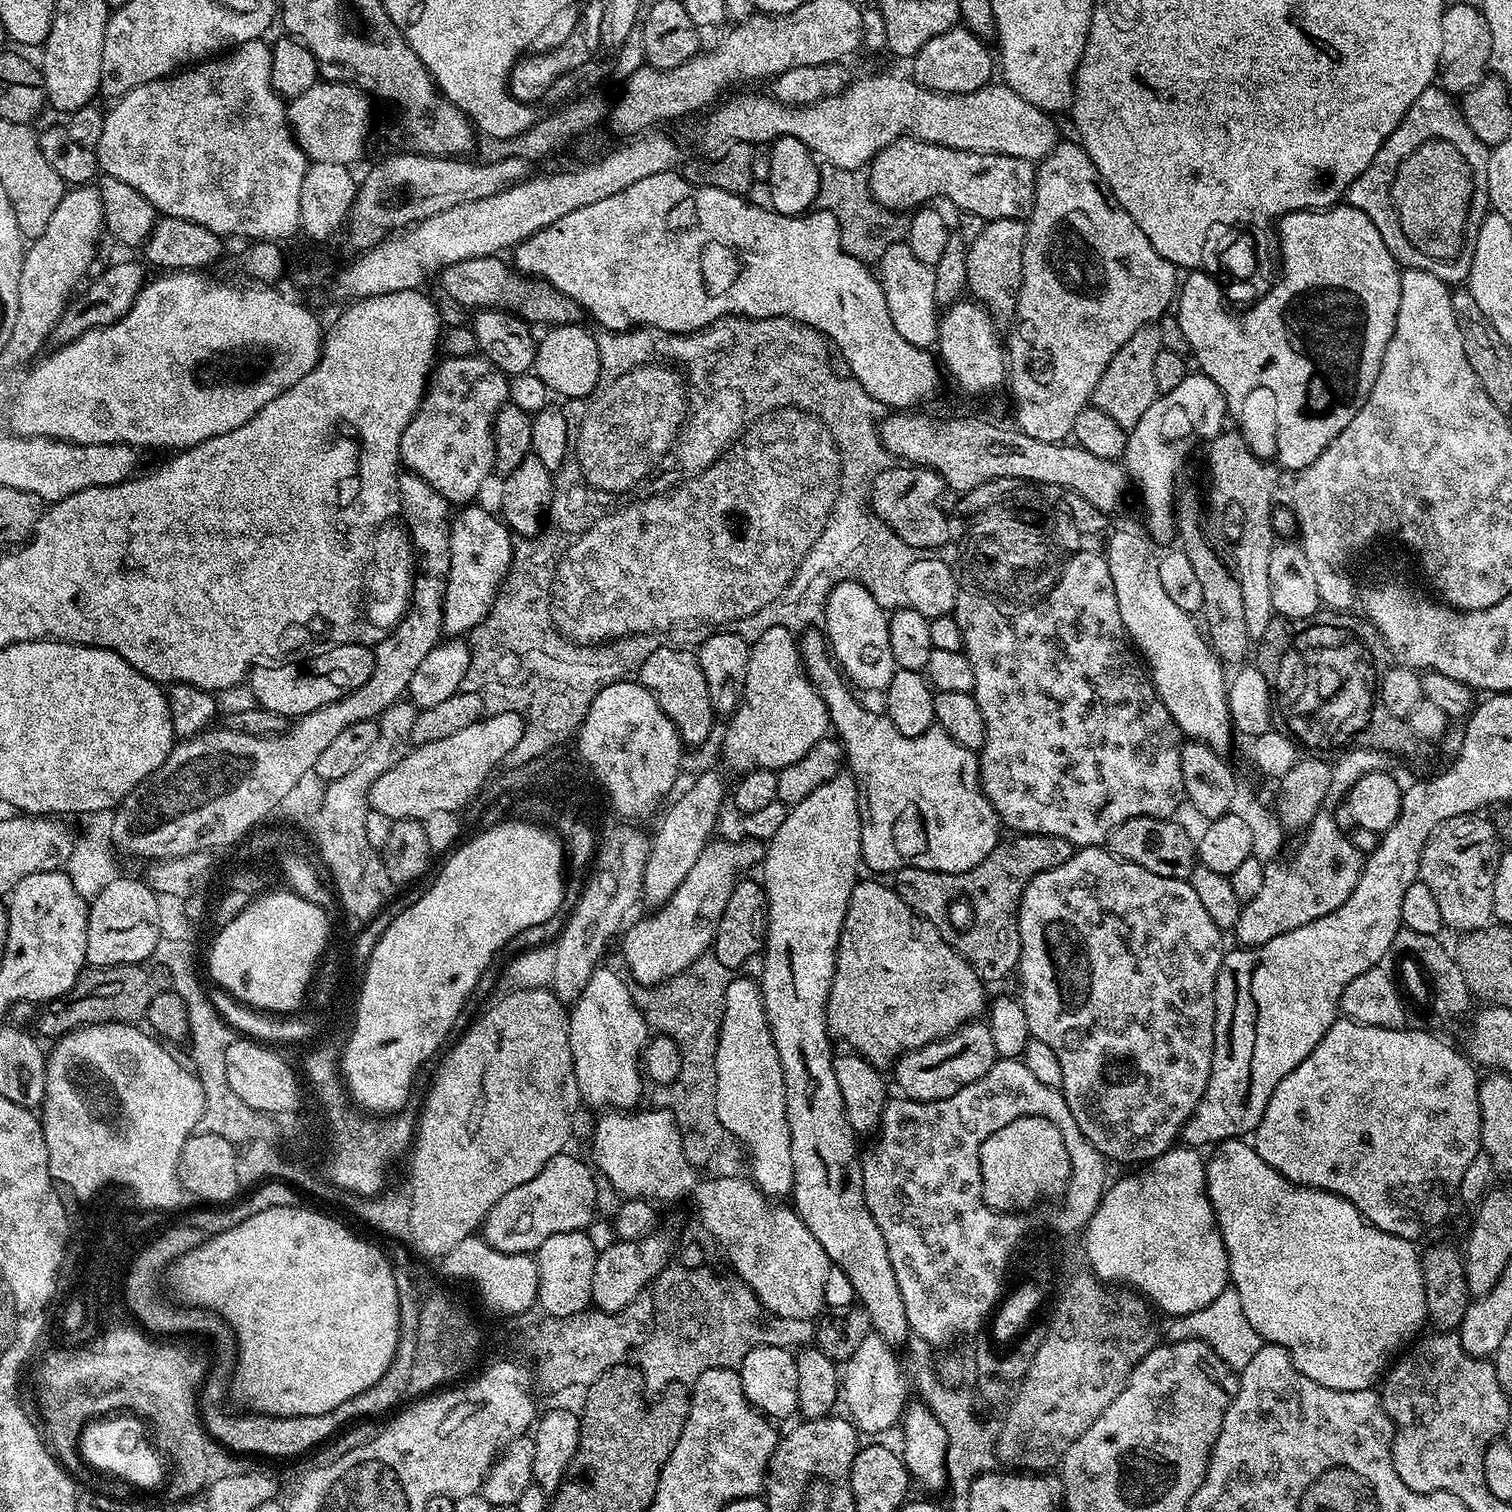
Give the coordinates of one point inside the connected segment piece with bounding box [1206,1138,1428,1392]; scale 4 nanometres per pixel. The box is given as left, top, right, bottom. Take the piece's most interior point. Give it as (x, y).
(1313, 1276)

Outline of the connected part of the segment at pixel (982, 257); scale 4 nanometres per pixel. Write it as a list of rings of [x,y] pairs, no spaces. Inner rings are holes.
[[[989,220],[982,234],[967,245],[967,291],[976,303],[984,305],[997,322],[1011,321],[1016,315],[1016,299],[1022,286],[1022,254],[1028,229],[1024,220]]]

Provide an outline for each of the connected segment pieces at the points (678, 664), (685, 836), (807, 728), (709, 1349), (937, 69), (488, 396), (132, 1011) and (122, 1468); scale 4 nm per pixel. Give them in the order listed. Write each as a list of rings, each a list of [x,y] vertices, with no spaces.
[[[669,646],[654,650],[642,662],[638,682],[662,706],[662,710],[674,722],[681,741],[685,745],[700,744],[712,732],[714,713],[706,690],[706,674],[702,674],[699,655],[684,646]]]
[[[704,772],[668,809],[664,812],[664,817],[660,820],[660,825],[656,828],[656,837],[653,835],[650,840],[649,854],[646,858],[643,899],[649,900],[652,906],[664,904],[682,886],[682,878],[690,874],[694,861],[698,859],[698,854],[713,839],[712,831],[716,828],[716,819],[720,816],[720,807],[726,804],[726,788],[724,792],[724,780],[716,772]]]
[[[776,626],[750,644],[744,697],[727,724],[728,729],[724,732],[724,760],[736,774],[753,772],[759,768],[779,770],[790,766],[790,762],[798,762],[798,758],[802,758],[802,754],[806,754],[806,750],[810,750],[814,742],[823,740],[829,735],[828,711],[818,690],[812,685],[812,679],[804,671],[800,646],[792,630]]]
[[[672,1262],[660,1271],[650,1285],[655,1302],[655,1318],[652,1331],[648,1333],[646,1341],[648,1353],[645,1354],[644,1360],[648,1365],[643,1365],[642,1368],[644,1386],[649,1393],[663,1393],[669,1386],[676,1386],[676,1383],[687,1385],[711,1368],[736,1368],[740,1361],[746,1358],[746,1354],[750,1354],[750,1350],[760,1344],[770,1343],[784,1346],[789,1343],[787,1341],[789,1321],[777,1319],[772,1322],[776,1324],[768,1324],[763,1328],[760,1325],[762,1312],[752,1291],[745,1288],[740,1282],[727,1284],[718,1273],[711,1272],[710,1268],[708,1266],[687,1268],[679,1262]]]
[[[957,26],[930,38],[915,56],[911,57],[911,79],[923,84],[931,92],[957,92],[966,94],[986,86],[992,79],[994,56],[988,53],[989,45],[979,40],[969,28]]]
[[[477,354],[466,358],[453,356],[441,359],[435,365],[434,375],[424,393],[424,401],[420,409],[410,418],[406,430],[402,430],[400,439],[400,463],[407,471],[414,472],[426,481],[442,498],[446,498],[449,505],[468,506],[484,488],[488,475],[493,475],[496,463],[494,438],[492,437],[492,422],[496,418],[496,411],[508,398],[509,377],[498,371],[491,362]]]
[[[159,962],[119,964],[113,968],[89,967],[71,990],[47,1001],[39,1009],[34,1028],[41,1037],[59,1038],[87,1024],[103,1024],[105,1021],[118,1024],[140,1022],[145,1019],[150,1002],[169,988],[168,969]]]
[[[118,1414],[92,1421],[83,1428],[79,1438],[81,1461],[114,1475],[112,1477],[135,1489],[150,1490],[160,1485],[166,1478],[166,1466],[165,1463],[163,1466],[157,1452],[149,1444],[144,1428],[145,1423],[134,1414]]]

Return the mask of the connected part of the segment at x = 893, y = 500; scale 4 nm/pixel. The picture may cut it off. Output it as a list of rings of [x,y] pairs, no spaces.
[[[885,466],[870,485],[870,505],[882,520],[912,548],[939,550],[945,536],[945,517],[939,508],[944,479],[932,468],[919,466]]]

